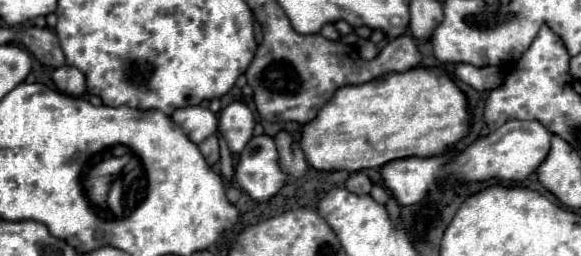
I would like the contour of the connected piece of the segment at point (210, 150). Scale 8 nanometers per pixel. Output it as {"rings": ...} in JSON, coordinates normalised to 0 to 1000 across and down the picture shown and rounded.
{"rings":[[[367,523],[367,531],[360,531],[356,547],[349,547],[346,563],[343,563],[343,586],[346,586],[346,602],[353,609],[353,625],[367,648],[373,625],[377,625],[377,539]]]}

